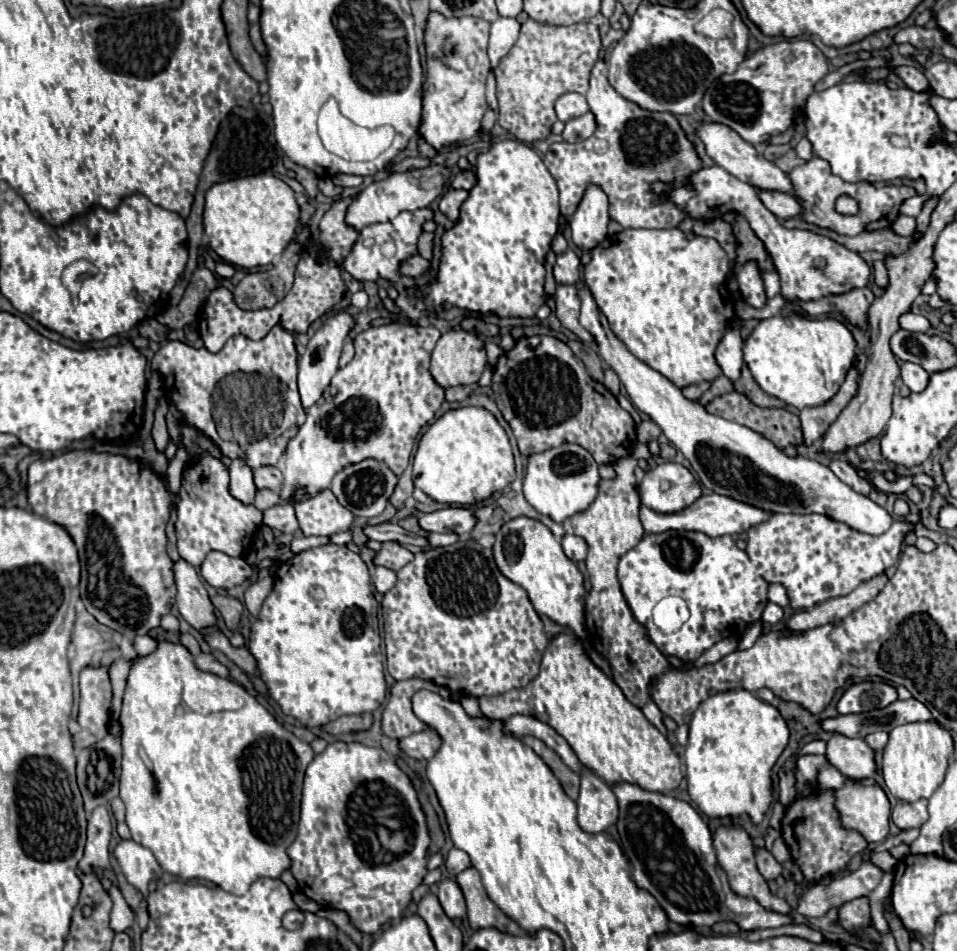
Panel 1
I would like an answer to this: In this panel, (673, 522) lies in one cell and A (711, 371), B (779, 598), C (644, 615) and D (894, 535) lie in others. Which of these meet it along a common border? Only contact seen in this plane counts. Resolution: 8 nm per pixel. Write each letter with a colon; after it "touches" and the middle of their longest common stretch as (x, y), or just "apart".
A: apart
B: apart
C: touches (690, 530)
D: touches (759, 523)

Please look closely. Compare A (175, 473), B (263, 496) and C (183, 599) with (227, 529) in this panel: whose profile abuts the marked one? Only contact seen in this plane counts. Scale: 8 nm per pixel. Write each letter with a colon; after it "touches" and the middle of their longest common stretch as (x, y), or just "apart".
A: touches (180, 485)
B: touches (257, 507)
C: touches (188, 562)

